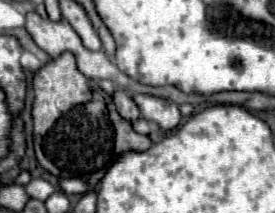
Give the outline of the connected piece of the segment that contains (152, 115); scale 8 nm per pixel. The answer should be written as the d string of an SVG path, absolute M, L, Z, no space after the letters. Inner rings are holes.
M134 94L132 100L138 104L142 116L156 122L162 130L172 130L180 124L180 110L174 102L150 94Z

